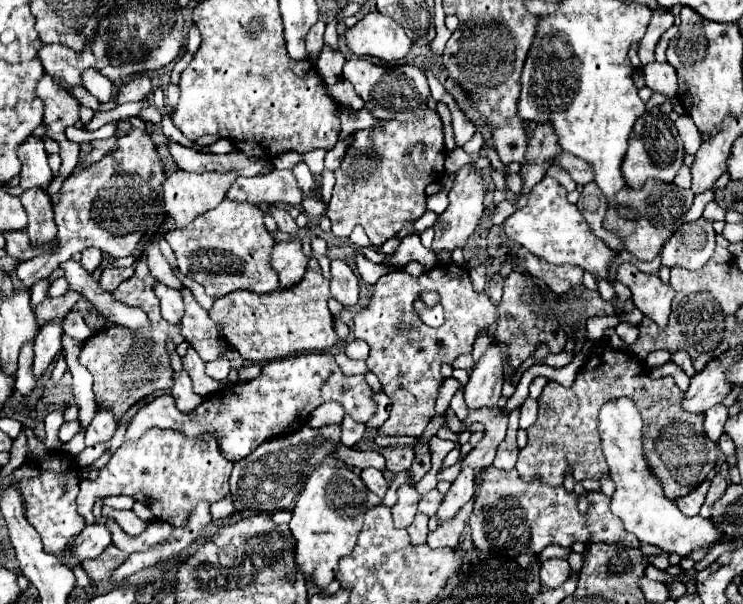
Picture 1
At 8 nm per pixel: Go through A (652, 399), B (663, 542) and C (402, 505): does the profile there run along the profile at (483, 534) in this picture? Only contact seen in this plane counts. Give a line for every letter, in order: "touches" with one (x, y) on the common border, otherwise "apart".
A: touches (535, 480)
B: touches (622, 522)
C: apart

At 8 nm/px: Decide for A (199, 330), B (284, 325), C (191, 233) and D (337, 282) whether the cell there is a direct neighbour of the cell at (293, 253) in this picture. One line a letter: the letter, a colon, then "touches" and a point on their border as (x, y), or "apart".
A: apart
B: touches (297, 281)
C: touches (272, 266)
D: apart

